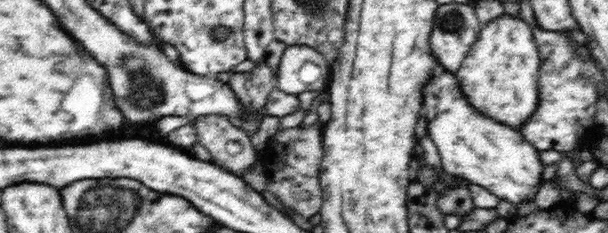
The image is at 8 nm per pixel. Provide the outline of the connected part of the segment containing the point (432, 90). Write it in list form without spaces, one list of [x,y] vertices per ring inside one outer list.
[[[443,72],[438,78],[431,77],[429,83],[423,87],[423,115],[427,116],[427,136],[433,139],[441,156],[442,169],[449,177],[468,180],[471,184],[481,186],[496,195],[500,200],[510,201],[517,206],[521,201],[535,199],[542,187],[543,164],[540,161],[540,152],[531,143],[528,143],[521,132],[511,126],[505,126],[479,113],[469,102],[460,88],[456,73]]]

